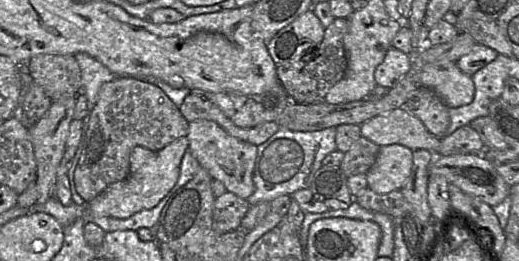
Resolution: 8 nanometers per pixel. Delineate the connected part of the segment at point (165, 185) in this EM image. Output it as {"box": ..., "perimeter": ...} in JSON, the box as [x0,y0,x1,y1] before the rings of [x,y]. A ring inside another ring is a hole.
{"box":[85,137,188,219],"perimeter":[[[181,137],[158,151],[143,147],[135,147],[130,154],[130,171],[122,180],[110,184],[93,200],[85,204],[85,208],[94,217],[114,217],[127,219],[142,210],[155,207],[174,187],[179,173],[183,155],[188,150],[188,139]]]}

